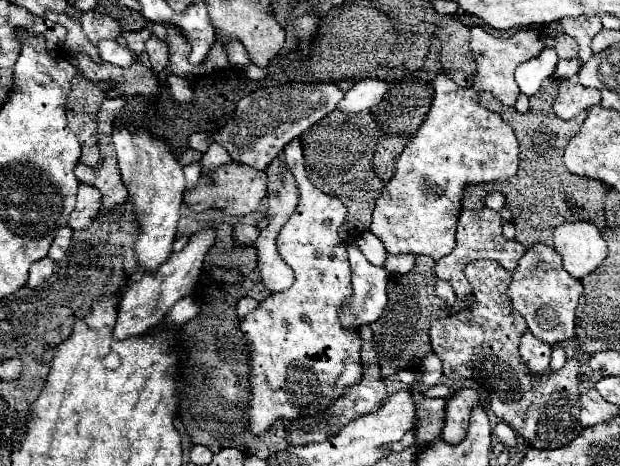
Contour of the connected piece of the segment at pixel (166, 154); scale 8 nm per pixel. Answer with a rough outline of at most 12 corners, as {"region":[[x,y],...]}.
{"region":[[113,131],[137,265],[173,253],[185,177],[163,141]]}

